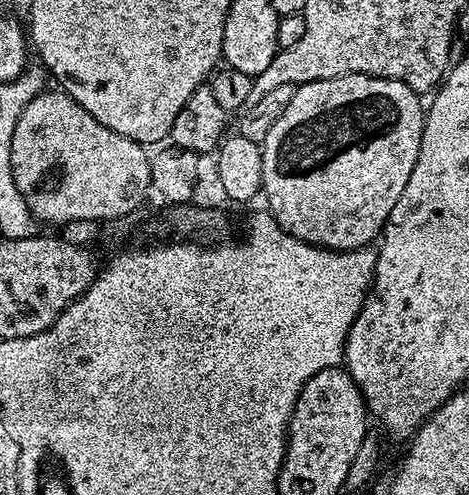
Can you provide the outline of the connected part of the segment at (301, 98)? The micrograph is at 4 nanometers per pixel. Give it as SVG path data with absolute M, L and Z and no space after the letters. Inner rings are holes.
M348 73L335 79L312 81L306 85L298 85L293 90L291 103L279 115L275 127L267 131L267 139L262 141L261 154L263 155L263 179L261 187L263 198L268 212L273 214L277 225L289 233L290 237L297 237L309 245L318 245L320 249L335 249L345 253L348 249L364 249L372 246L380 238L385 221L391 215L391 207L399 203L399 195L403 195L403 187L407 187L407 179L411 179L411 171L415 171L415 159L419 159L419 147L425 130L426 110L423 108L422 98L407 83L387 79L386 77L368 77L362 73Z

